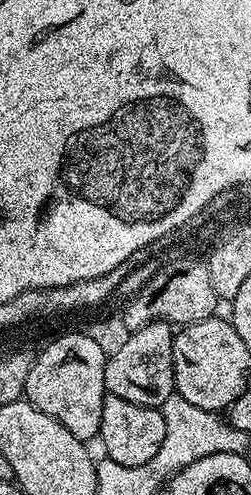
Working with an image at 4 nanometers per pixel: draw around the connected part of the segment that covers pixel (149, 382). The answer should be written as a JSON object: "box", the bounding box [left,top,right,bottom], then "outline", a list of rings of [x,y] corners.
{"box":[105,321,175,407],"outline":[[[154,321],[145,327],[134,330],[128,337],[131,338],[115,354],[112,352],[107,358],[105,387],[108,393],[117,395],[121,399],[129,399],[129,403],[162,407],[165,399],[169,399],[175,393],[175,372],[173,371],[175,333],[172,326],[166,321]]]}

